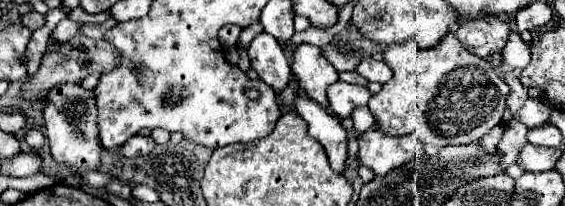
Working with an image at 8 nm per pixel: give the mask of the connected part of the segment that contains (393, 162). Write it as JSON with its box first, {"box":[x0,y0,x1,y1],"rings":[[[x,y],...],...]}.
{"box":[357,124,423,176],"rings":[[[375,124],[359,136],[357,160],[363,166],[373,168],[377,176],[387,174],[393,168],[405,166],[407,162],[423,154],[423,144],[415,138],[415,134],[389,136],[379,130],[379,124]]]}

